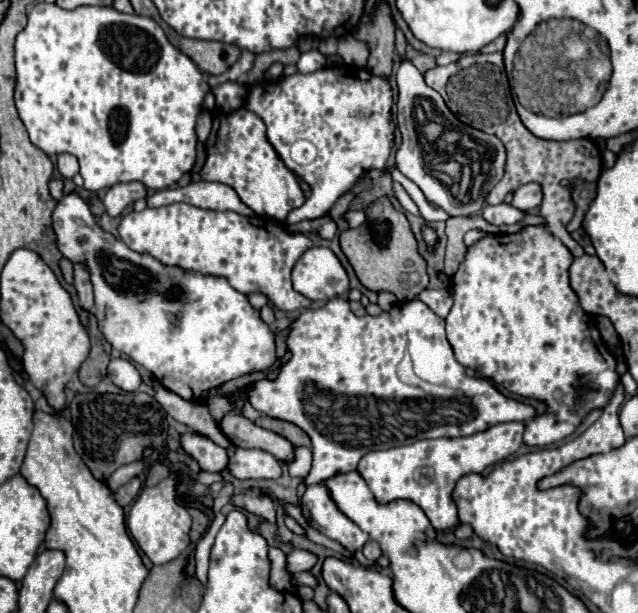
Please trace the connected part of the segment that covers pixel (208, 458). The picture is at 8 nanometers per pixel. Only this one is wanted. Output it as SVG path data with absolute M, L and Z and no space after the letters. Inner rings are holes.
M184 433L182 435L182 445L200 463L200 467L204 471L220 473L228 465L228 453L226 453L226 449L220 447L220 445L216 445L208 437L200 437L200 435L194 435L194 433Z

